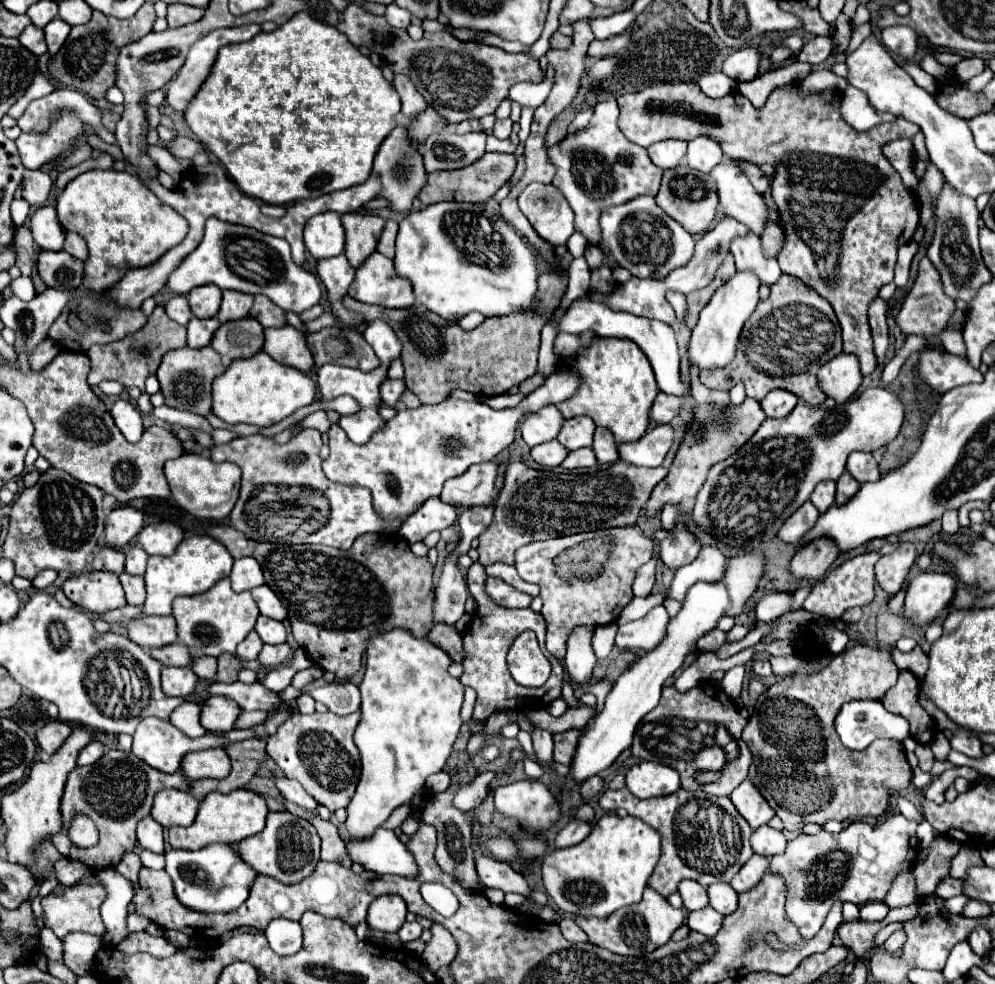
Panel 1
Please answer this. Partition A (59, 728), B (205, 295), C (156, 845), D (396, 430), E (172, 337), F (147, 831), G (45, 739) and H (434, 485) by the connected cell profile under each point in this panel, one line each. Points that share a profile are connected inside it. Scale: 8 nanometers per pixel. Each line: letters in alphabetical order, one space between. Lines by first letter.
A G
B
C F
D H
E

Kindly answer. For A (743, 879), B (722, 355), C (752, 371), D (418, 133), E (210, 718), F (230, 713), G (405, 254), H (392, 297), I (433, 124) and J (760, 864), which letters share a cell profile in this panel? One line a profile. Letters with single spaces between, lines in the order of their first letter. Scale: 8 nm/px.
A J
B
C
D I
E F
G
H

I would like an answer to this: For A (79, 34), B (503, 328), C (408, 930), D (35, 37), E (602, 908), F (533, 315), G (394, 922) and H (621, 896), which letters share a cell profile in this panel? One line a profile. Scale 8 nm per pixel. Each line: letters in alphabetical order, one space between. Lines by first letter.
A
B F
C
D
E H
G

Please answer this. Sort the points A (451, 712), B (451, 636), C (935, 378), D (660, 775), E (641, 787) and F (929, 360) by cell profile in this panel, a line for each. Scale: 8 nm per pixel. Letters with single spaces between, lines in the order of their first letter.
A
B
C F
D E

